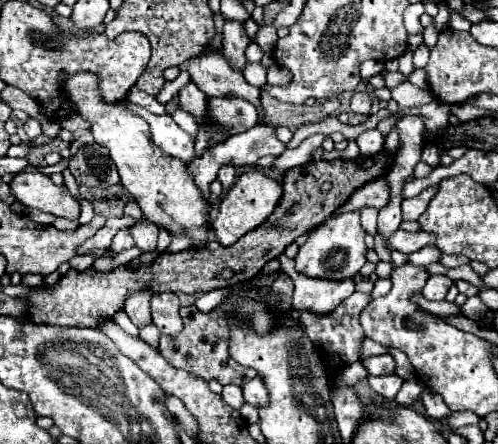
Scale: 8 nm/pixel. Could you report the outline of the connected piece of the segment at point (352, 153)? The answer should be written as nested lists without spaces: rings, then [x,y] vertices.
[[[350,140],[346,150],[325,151],[321,159],[334,160],[334,158],[342,158],[342,160],[356,160],[358,156],[360,156],[360,154],[358,154],[358,146],[356,146],[356,142],[354,142],[354,140]]]

